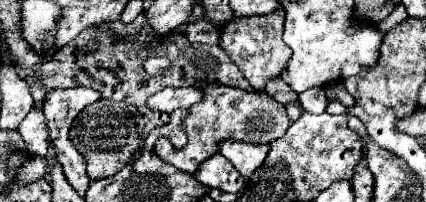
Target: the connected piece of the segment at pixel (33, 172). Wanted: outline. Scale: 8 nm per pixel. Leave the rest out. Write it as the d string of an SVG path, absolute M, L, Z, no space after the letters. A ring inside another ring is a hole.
M31 157L21 169L19 169L19 175L17 175L17 181L19 183L33 183L35 179L41 179L47 171L47 161L43 157Z

